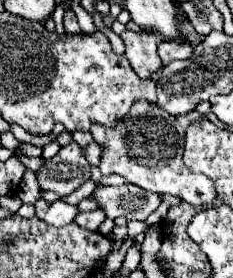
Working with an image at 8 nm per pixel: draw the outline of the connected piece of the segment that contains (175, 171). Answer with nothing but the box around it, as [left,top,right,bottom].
[93,101,217,205]

